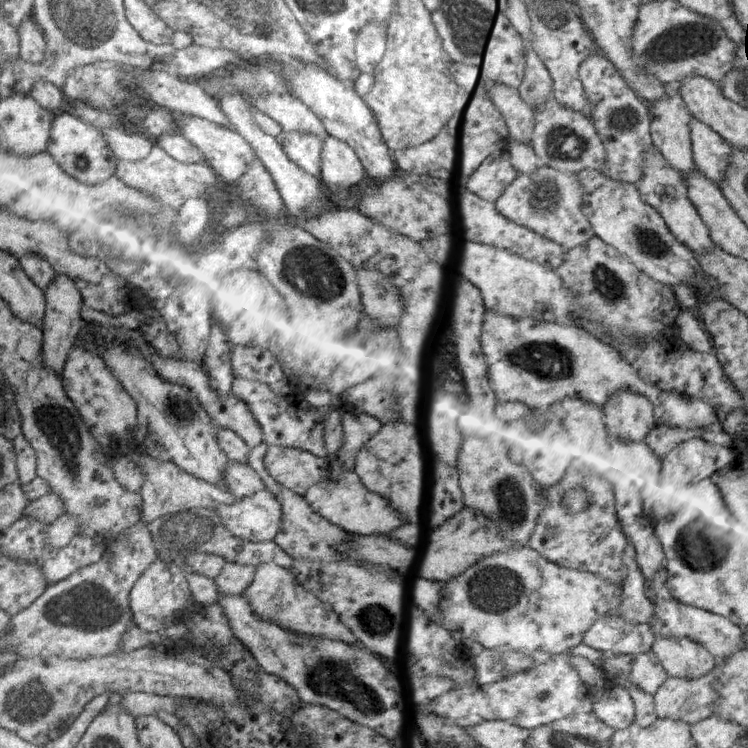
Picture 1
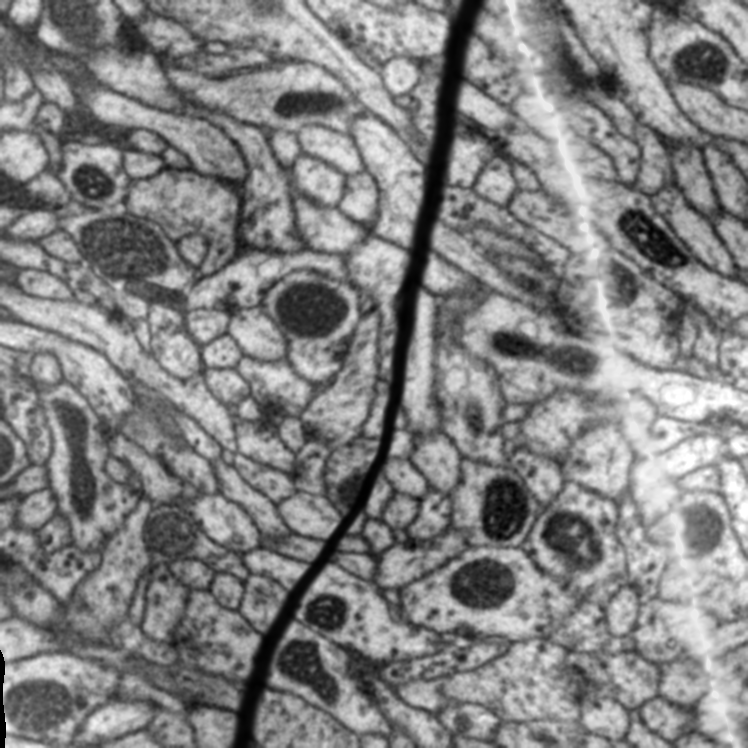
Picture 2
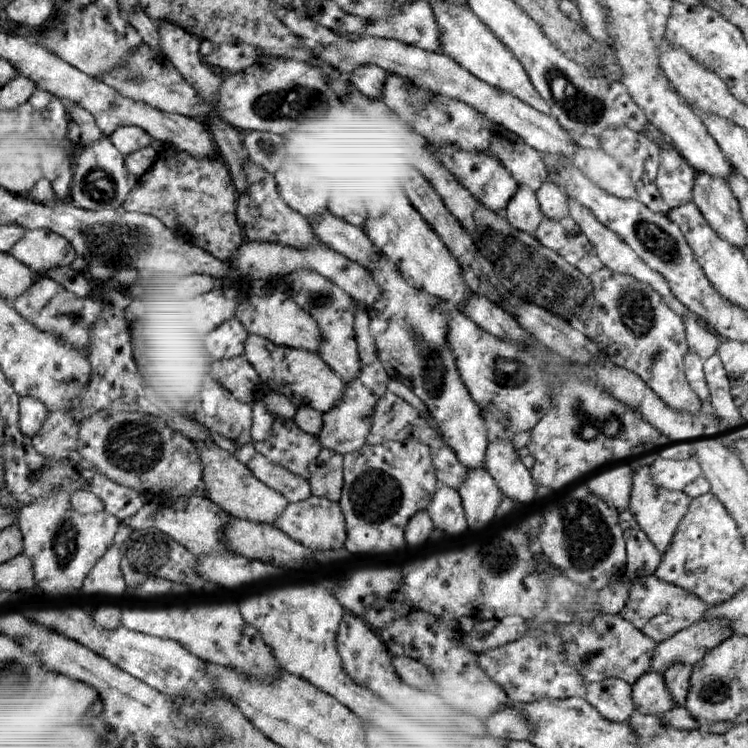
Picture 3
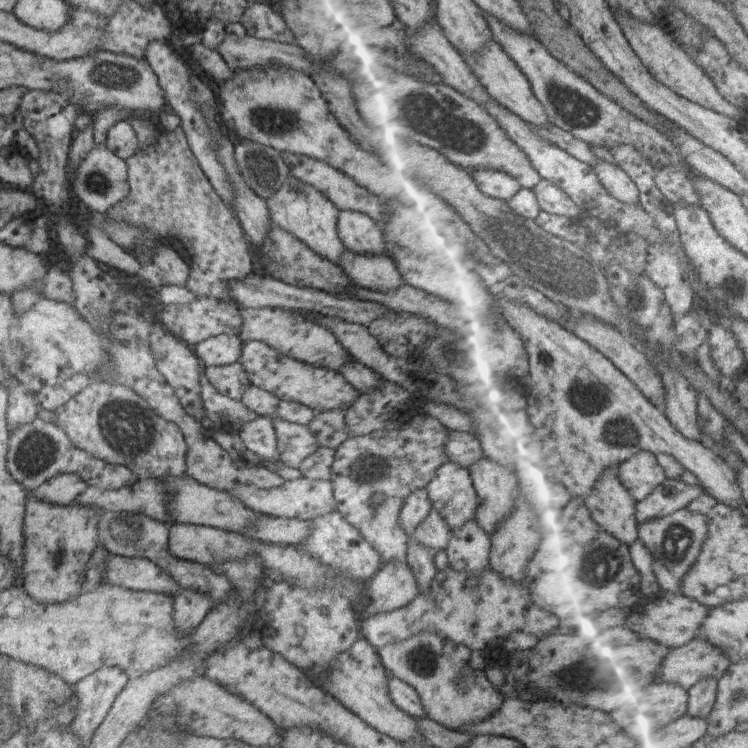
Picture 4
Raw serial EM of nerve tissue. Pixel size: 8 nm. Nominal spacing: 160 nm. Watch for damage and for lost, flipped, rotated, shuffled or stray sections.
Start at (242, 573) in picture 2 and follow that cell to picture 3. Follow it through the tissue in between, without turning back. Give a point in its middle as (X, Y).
(147, 554)

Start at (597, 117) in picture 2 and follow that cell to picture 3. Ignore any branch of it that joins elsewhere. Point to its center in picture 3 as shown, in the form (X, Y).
(641, 158)

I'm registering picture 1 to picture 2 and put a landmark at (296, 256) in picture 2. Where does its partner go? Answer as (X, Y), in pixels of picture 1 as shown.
(292, 227)

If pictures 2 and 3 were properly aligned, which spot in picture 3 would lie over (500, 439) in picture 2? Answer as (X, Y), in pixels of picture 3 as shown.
(522, 461)

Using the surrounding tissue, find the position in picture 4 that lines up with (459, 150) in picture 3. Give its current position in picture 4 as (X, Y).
(458, 147)

